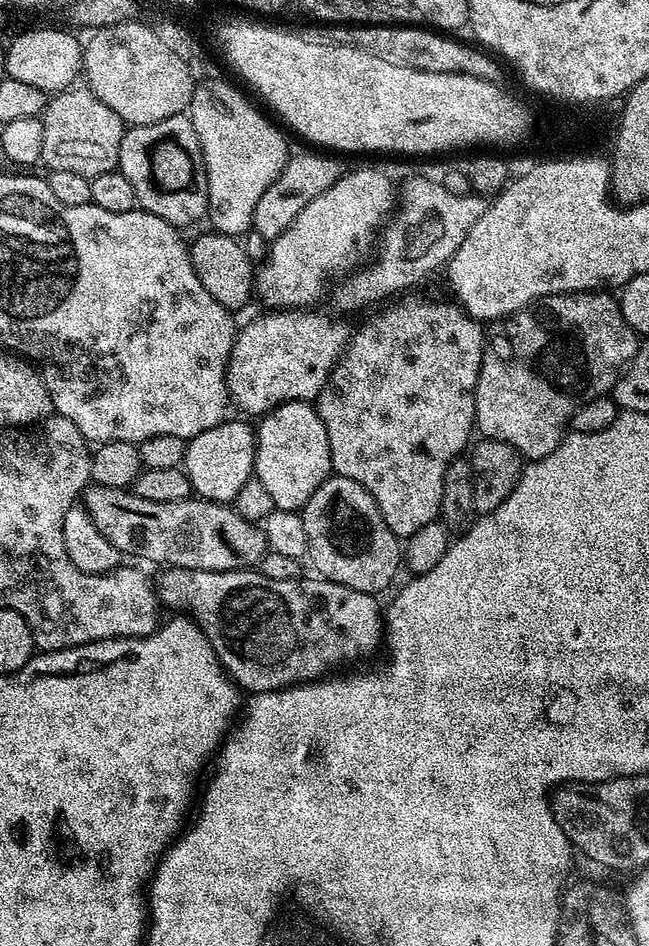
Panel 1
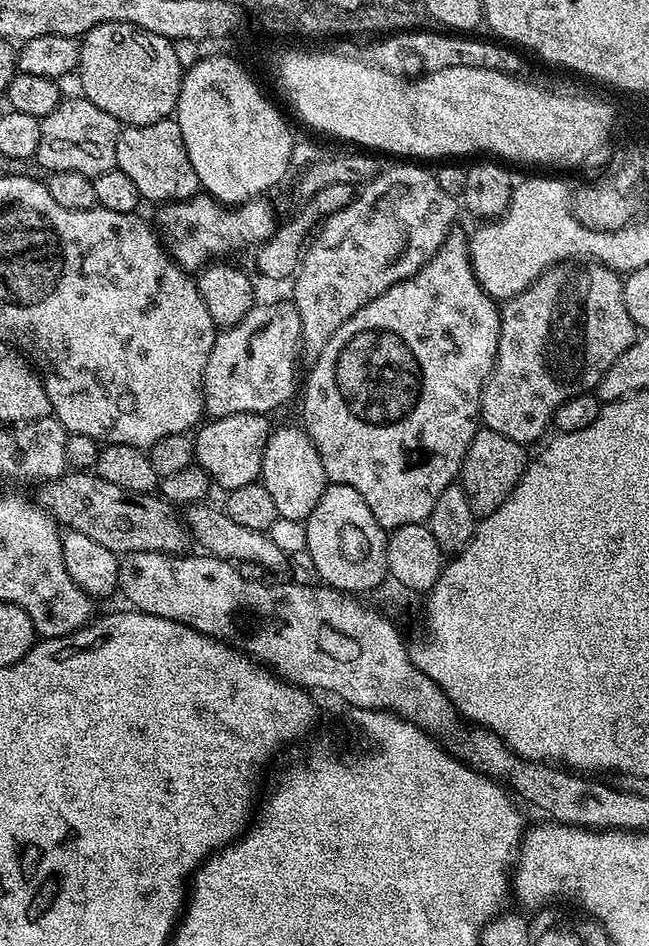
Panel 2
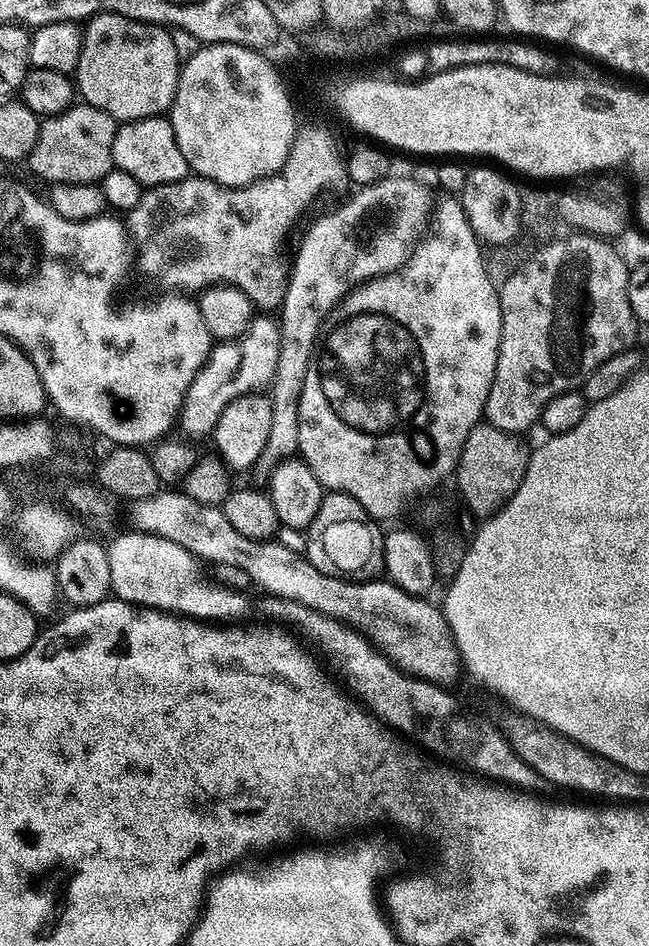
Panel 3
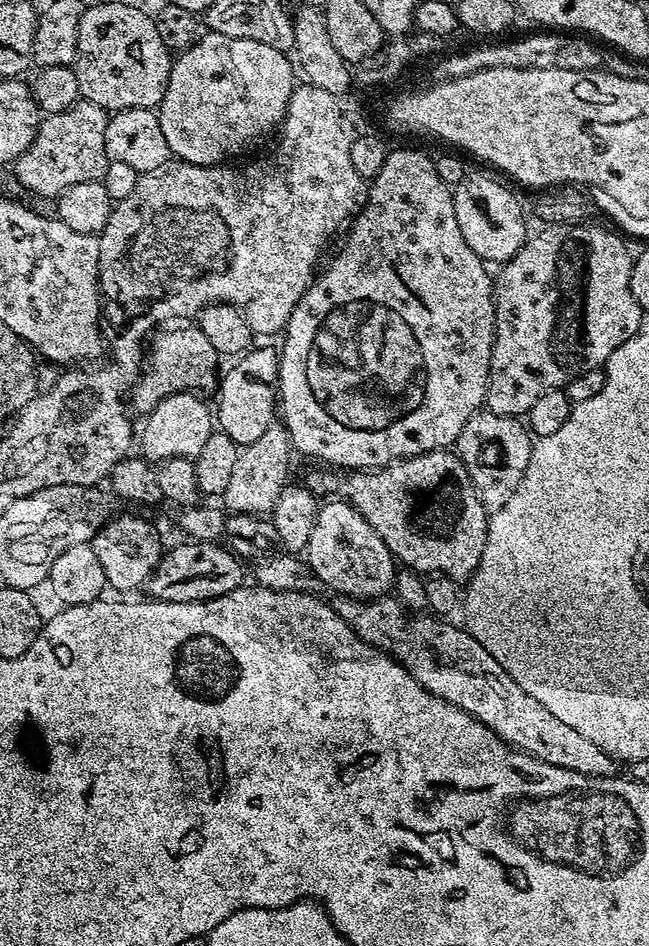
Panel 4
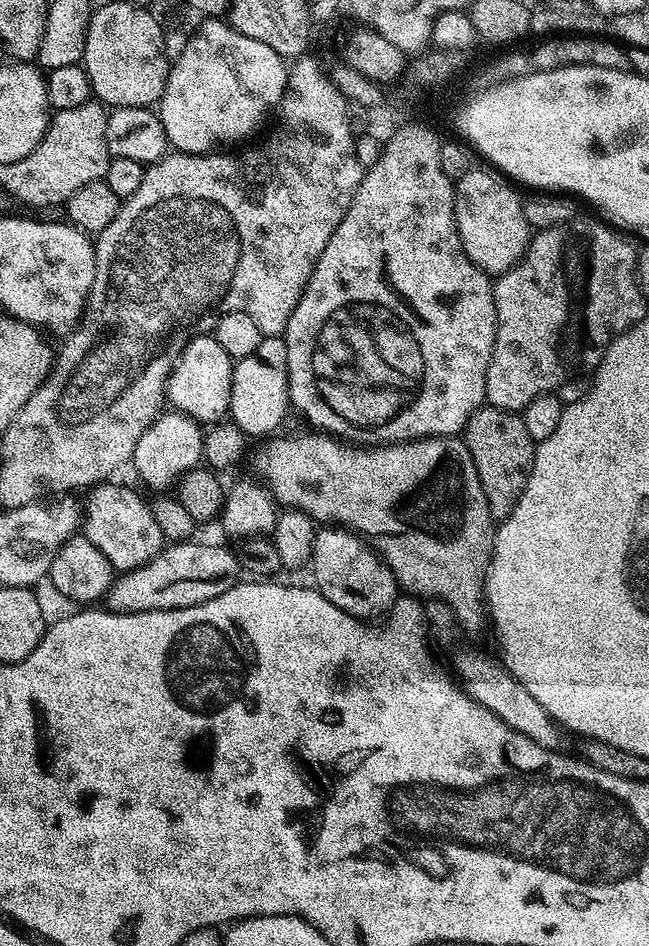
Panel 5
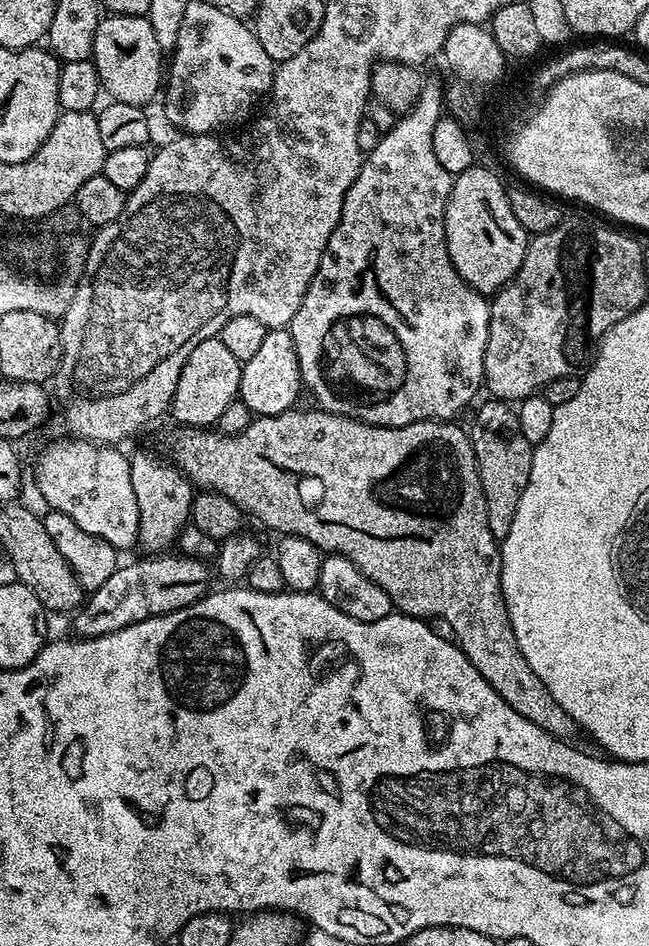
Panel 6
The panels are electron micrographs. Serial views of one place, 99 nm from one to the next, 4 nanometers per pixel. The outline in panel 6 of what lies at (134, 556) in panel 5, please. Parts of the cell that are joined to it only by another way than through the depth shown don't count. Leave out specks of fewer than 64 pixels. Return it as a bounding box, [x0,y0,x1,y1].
[36,438,140,550]

